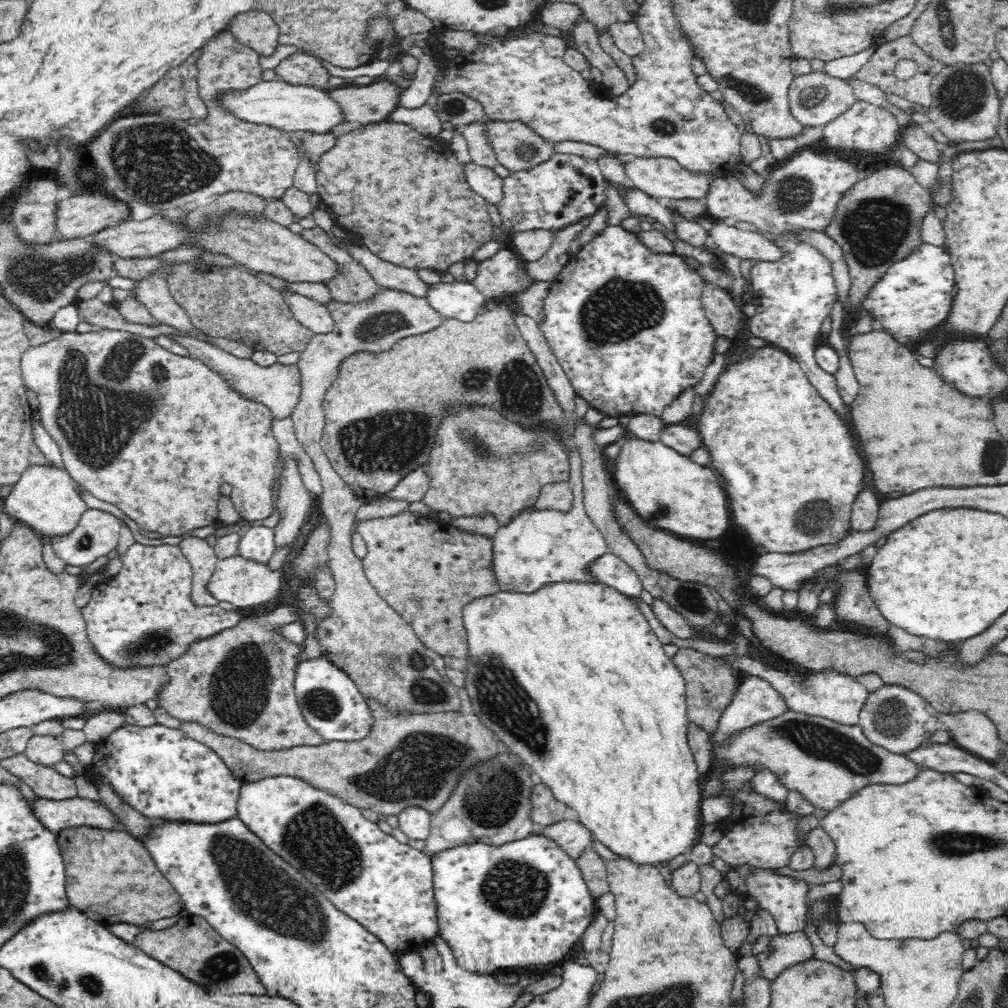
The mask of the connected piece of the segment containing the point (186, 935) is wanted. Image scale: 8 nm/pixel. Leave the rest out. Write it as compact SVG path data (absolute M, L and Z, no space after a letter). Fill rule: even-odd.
M189 913L172 927L156 931L149 928L136 934L132 944L165 968L200 986L206 994L230 995L234 998L238 994L264 996L271 993L242 951L220 936L202 915Z

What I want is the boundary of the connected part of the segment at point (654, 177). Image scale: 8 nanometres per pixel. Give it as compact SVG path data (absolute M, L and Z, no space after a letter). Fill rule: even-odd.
M627 158L625 171L628 183L634 188L659 200L701 198L710 195L715 175L712 171L693 171L682 167L674 158Z

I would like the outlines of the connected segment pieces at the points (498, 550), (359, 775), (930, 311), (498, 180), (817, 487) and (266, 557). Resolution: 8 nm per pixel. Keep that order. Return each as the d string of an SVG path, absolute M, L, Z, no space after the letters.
M575 393L574 412L567 417L566 421L566 451L570 460L569 486L572 489L572 508L568 512L558 510L536 510L530 508L512 517L504 526L500 526L496 534L492 536L494 549L494 573L500 581L500 589L510 591L530 591L538 588L542 583L550 581L563 581L564 579L586 579L586 581L596 581L593 576L585 572L587 564L598 555L608 552L607 544L602 533L596 528L591 518L585 512L583 503L583 482L581 477L581 456L576 446L574 438L574 427L584 419L587 409L590 407L588 402L578 397Z
M366 698L366 701L374 714L375 726L373 734L361 742L333 741L322 746L267 751L258 750L238 738L215 734L194 722L182 722L179 730L187 738L214 750L241 782L294 775L354 806L384 815L398 815L413 806L437 811L450 796L464 769L493 757L502 749L494 734L469 711L392 716L377 700Z
M922 243L912 254L909 253L886 270L883 277L872 286L862 309L876 320L881 318L883 330L894 335L896 340L914 348L920 343L922 334L946 322L954 298L954 284L954 271L944 246Z
M474 161L463 164L463 176L470 189L485 198L486 202L496 204L502 195L502 177L492 168Z
M770 345L756 349L751 358L747 357L743 361L726 365L724 372L716 381L714 390L704 399L704 409L701 411L698 422L696 422L696 429L703 442L703 447L710 453L709 458L712 458L712 468L724 480L722 488L726 490L726 496L730 498L730 500L727 500L727 502L730 502L728 509L732 510L734 524L738 524L754 544L764 546L764 549L768 552L790 554L812 550L818 546L838 544L850 534L850 508L852 508L852 502L858 498L858 494L866 486L866 464L864 464L862 456L858 454L854 434L848 428L848 424L820 396L818 389L810 382L800 363L790 353Z
M262 525L243 530L238 546L240 555L254 561L268 562L277 548L274 536L274 529Z

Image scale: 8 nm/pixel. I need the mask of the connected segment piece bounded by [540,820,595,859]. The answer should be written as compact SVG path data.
M563 820L550 826L540 827L540 832L552 837L570 857L580 858L587 850L591 850L595 838L589 828L582 822L574 820Z

